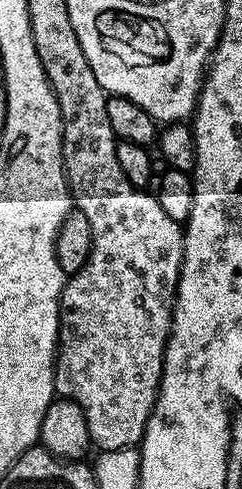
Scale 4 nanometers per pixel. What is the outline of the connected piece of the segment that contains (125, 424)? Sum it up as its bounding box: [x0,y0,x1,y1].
[54,179,182,450]

